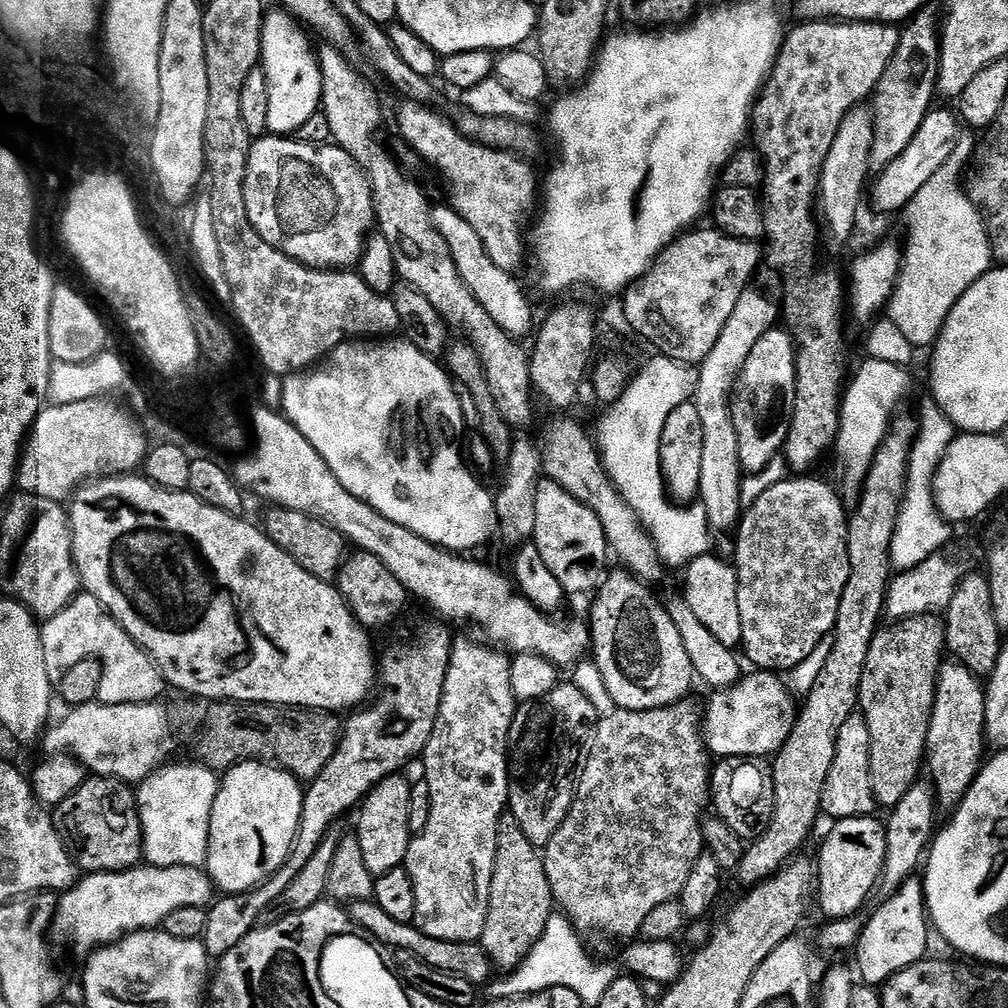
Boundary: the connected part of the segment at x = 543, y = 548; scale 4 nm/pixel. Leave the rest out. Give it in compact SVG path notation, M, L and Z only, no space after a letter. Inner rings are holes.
M547 478L541 479L536 485L532 540L542 554L542 562L546 562L550 574L558 578L568 594L591 593L605 571L604 563L608 556L610 560L608 539L602 530L602 522L598 522L598 514L594 514L594 510L578 502L578 498L574 498L566 490L562 490L562 486Z

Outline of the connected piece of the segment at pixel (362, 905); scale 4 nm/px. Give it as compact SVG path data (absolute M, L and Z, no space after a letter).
M375 899L351 901L350 915L353 925L367 933L377 945L385 949L392 948L391 950L409 952L422 962L426 962L426 966L434 966L434 970L442 970L446 974L466 978L466 982L477 986L487 985L493 975L491 972L494 972L494 965L492 959L484 953L483 943L450 942L442 938L430 938L430 934L423 932L415 923L394 922L394 918L390 918L390 914L386 914L386 910L382 910L382 906L378 906Z

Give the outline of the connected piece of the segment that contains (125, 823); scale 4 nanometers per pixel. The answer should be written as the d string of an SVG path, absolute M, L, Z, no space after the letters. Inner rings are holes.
M93 775L61 802L55 809L54 819L69 852L85 873L126 872L141 863L144 854L144 831L140 825L140 809L136 806L135 791L123 780L114 780L111 776Z

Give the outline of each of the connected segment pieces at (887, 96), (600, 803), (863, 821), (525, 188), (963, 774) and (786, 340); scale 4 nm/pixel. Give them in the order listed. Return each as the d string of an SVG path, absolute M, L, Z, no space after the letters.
M925 6L903 25L900 41L896 47L894 58L885 70L884 76L878 82L874 95L870 100L872 116L876 119L876 133L872 147L872 167L883 170L887 164L894 162L910 142L914 142L914 134L922 126L929 112L933 111L932 99L938 96L938 81L940 78L940 37L942 35L942 20L931 6Z
M685 698L665 708L651 708L645 712L617 710L597 723L591 740L592 749L586 752L586 759L579 769L570 810L562 826L558 826L554 838L550 838L547 848L542 852L546 878L550 882L552 898L558 905L559 911L567 916L577 929L601 928L612 936L635 937L639 933L642 921L650 914L650 910L662 906L662 902L670 902L679 897L680 891L686 886L686 878L690 878L690 870L694 862L705 851L702 821L706 816L704 807L707 809L710 804L714 764L710 759L708 747L704 744L702 708L701 705L696 705L692 698Z
M859 816L831 826L820 848L820 908L829 921L846 920L857 915L876 883L881 883L886 862L885 825L872 816Z
M416 106L404 107L408 108L400 112L400 132L404 135L405 142L426 163L433 164L444 175L444 180L448 183L448 192L452 195L450 207L462 218L466 218L466 222L470 222L470 227L478 233L478 238L482 238L484 253L488 255L490 262L494 262L494 266L513 274L519 273L519 268L524 264L524 227L527 226L532 211L534 216L538 208L538 184L536 188L536 176L527 164L529 161L510 152L499 152L477 144L461 135L449 119L443 120L436 112L412 108Z
M959 662L941 663L940 675L936 677L936 697L932 707L932 721L928 727L928 746L926 749L926 772L932 775L931 787L934 789L934 800L940 808L955 809L964 801L964 796L975 782L985 763L984 748L986 737L984 723L986 722L986 688L983 683L968 668Z
M773 330L754 342L730 397L732 425L734 434L738 434L740 466L745 473L760 472L772 459L781 455L788 440L795 401L796 345L787 331Z

